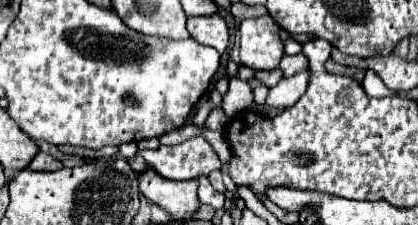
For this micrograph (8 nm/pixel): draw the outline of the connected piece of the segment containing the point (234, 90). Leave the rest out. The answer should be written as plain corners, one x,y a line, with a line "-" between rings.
229,82
229,92
223,98
223,110
227,116
243,112
253,102
253,88
247,82

